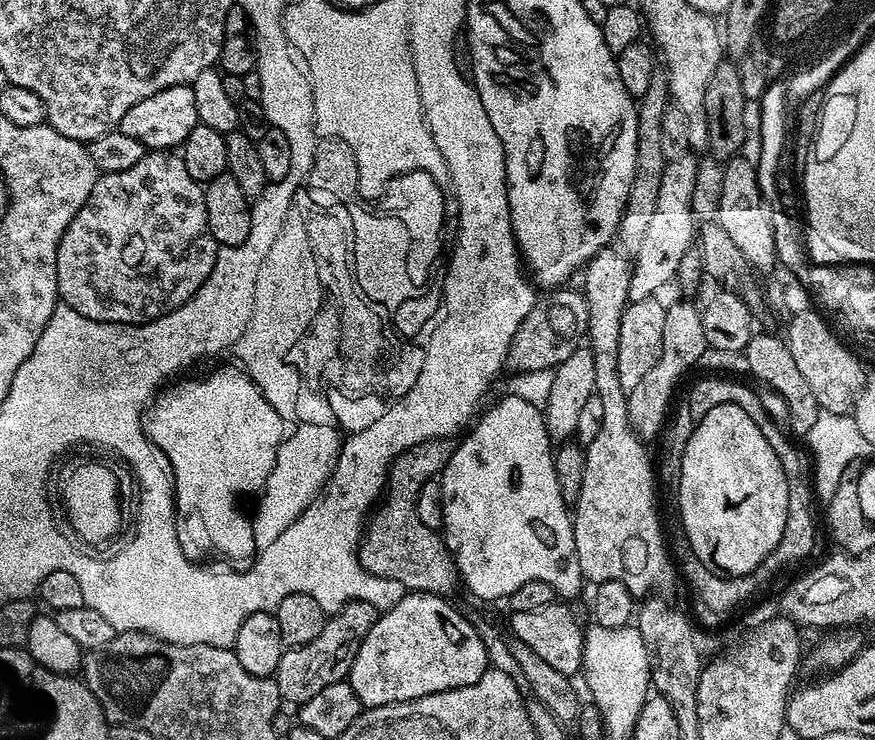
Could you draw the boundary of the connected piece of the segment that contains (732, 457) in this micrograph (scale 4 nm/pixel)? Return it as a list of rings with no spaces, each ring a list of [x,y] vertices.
[[[722,405],[710,410],[702,418],[702,422],[698,422],[694,434],[690,434],[690,442],[680,459],[678,489],[680,488],[680,520],[684,523],[682,536],[683,539],[688,541],[688,544],[694,550],[694,554],[698,554],[698,562],[702,562],[702,566],[706,566],[718,576],[750,576],[752,571],[778,546],[778,542],[786,530],[786,518],[788,517],[786,510],[786,502],[788,501],[786,474],[782,470],[780,462],[778,464],[764,464],[764,444],[760,444],[760,448],[756,448],[756,436],[752,436],[752,428],[744,428],[745,414],[745,411],[736,405]]]

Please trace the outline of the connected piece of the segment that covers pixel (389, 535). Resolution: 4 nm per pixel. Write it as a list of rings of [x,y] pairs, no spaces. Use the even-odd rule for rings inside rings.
[[[452,438],[427,440],[392,459],[392,464],[388,467],[388,479],[384,481],[383,493],[375,505],[374,511],[367,517],[358,549],[360,565],[377,581],[393,580],[394,583],[401,584],[404,590],[432,592],[434,588],[432,580],[453,579],[455,581],[457,579],[456,562],[444,545],[443,535],[430,530],[430,526],[424,525],[422,518],[418,518],[418,494],[422,494],[422,486],[426,486],[428,480],[437,479],[443,473],[456,446],[457,441]]]

